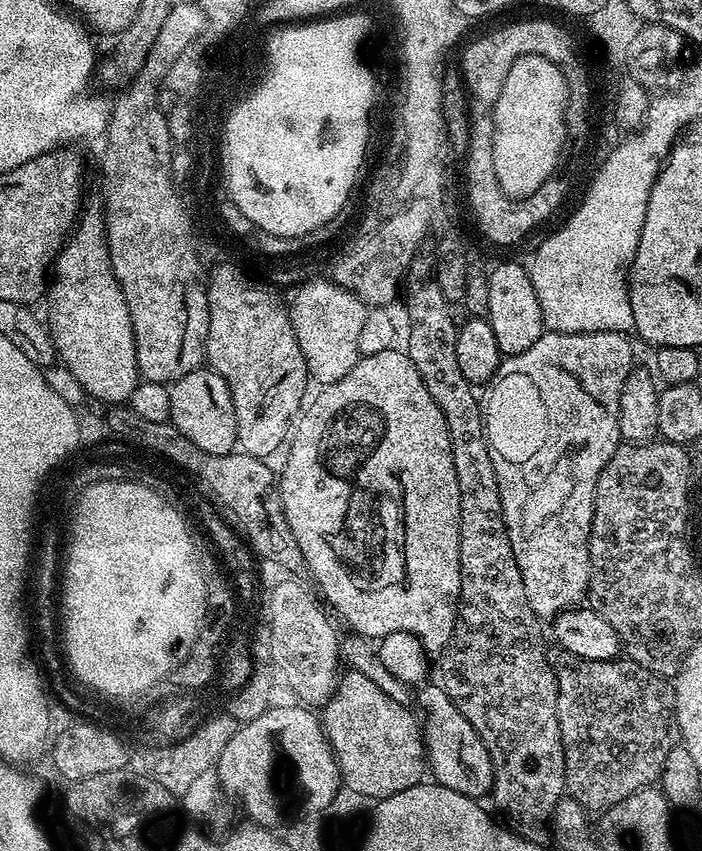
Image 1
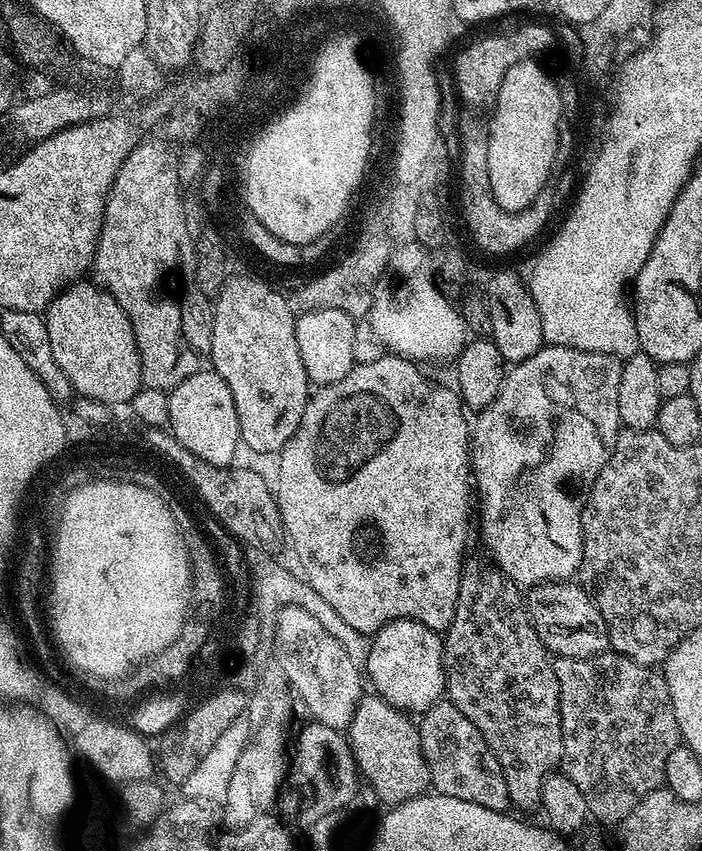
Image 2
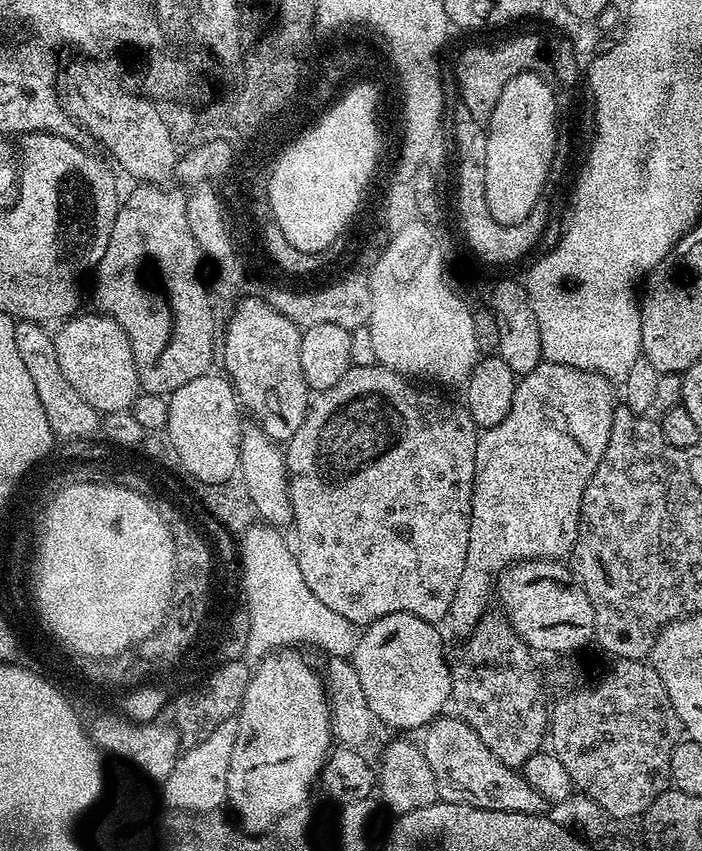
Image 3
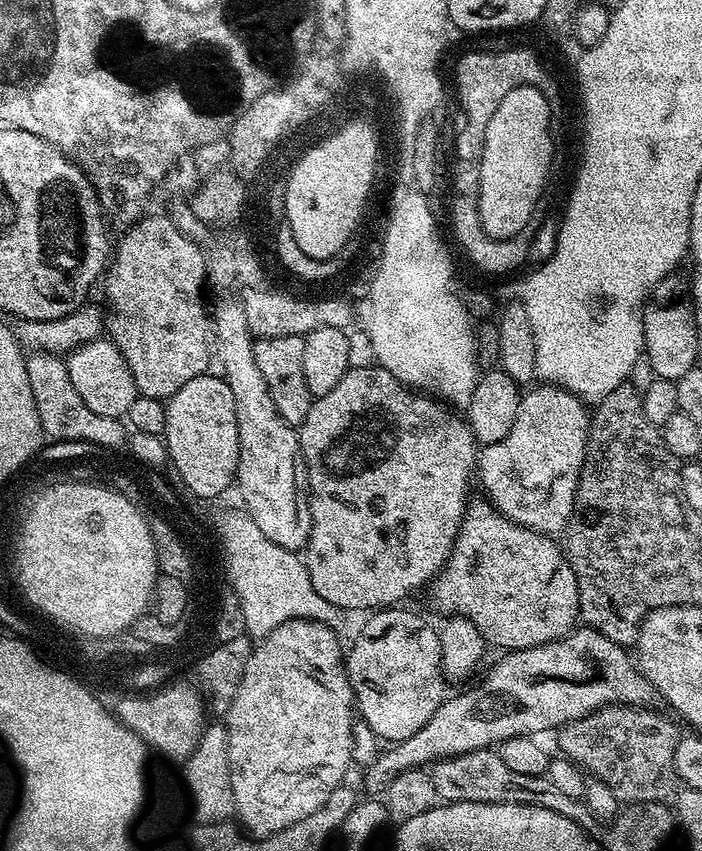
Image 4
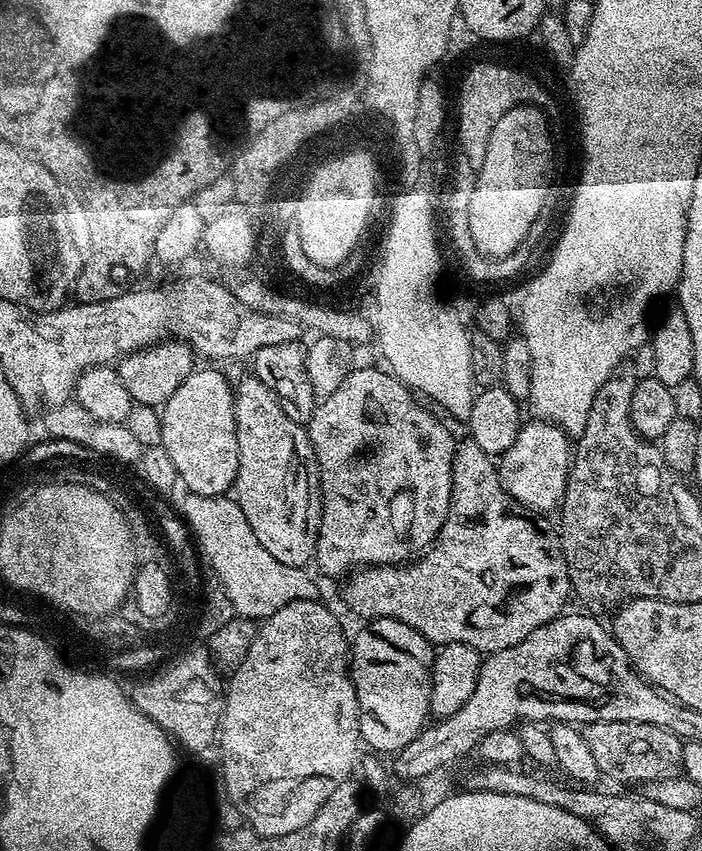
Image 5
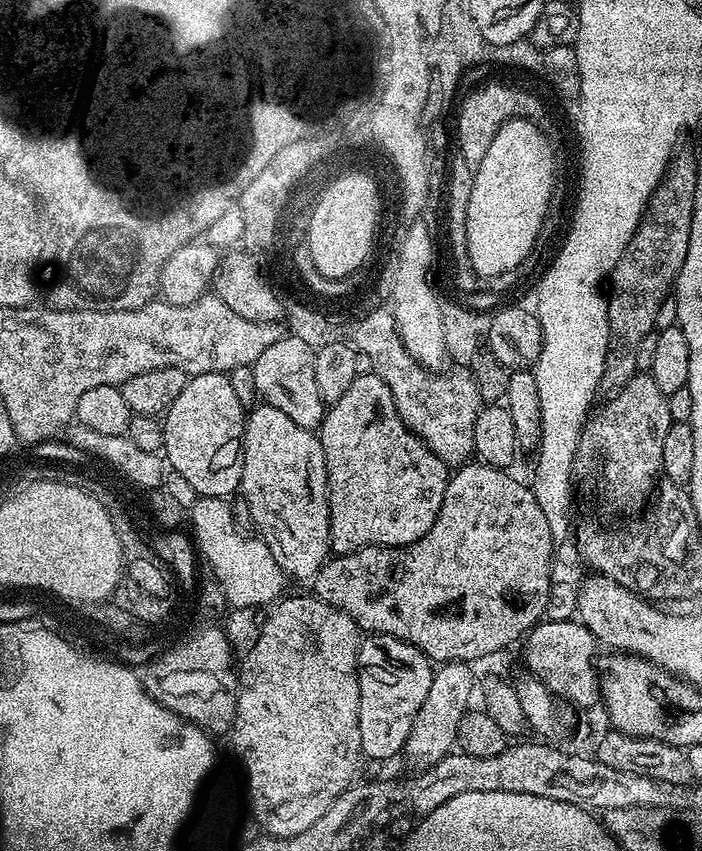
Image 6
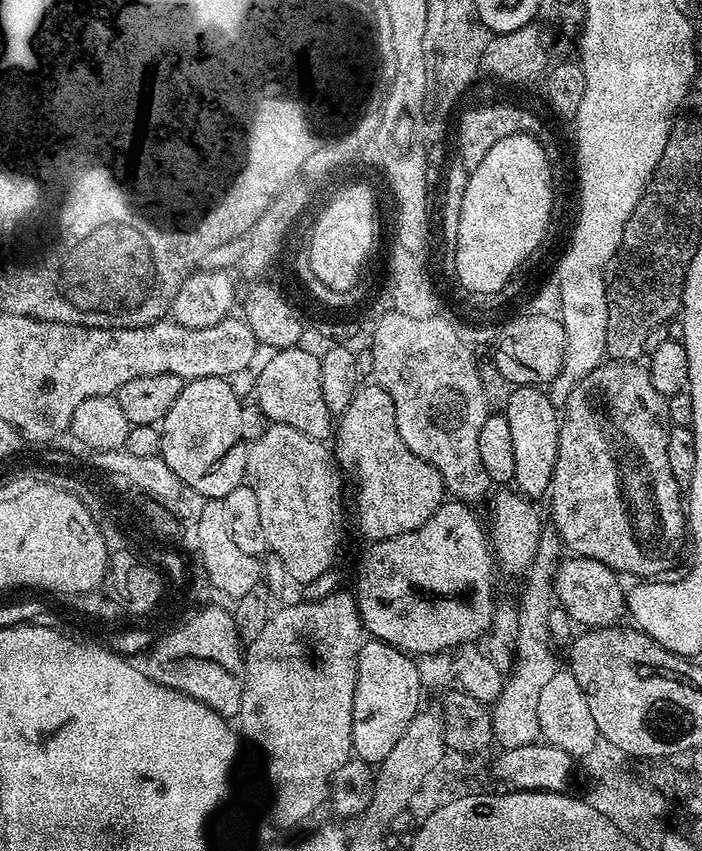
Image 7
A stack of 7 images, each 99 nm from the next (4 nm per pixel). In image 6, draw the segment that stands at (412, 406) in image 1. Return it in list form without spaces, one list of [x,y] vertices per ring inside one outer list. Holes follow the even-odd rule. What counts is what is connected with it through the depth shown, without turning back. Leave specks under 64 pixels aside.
[[[368,370],[363,374],[358,374],[354,378],[354,382],[350,382],[346,394],[342,394],[342,398],[338,398],[338,402],[334,402],[325,411],[324,420],[320,423],[318,435],[320,445],[322,446],[322,454],[326,458],[326,470],[328,471],[328,509],[330,510],[330,542],[332,543],[331,551],[337,556],[344,556],[347,552],[354,550],[362,550],[366,546],[378,546],[379,548],[401,548],[407,544],[418,542],[418,538],[422,538],[422,534],[426,534],[434,526],[434,518],[438,518],[438,510],[442,510],[442,494],[446,494],[446,486],[450,475],[449,465],[442,462],[442,458],[438,458],[438,454],[430,451],[422,441],[404,425],[402,418],[398,414],[398,410],[394,406],[394,394],[390,394],[390,386],[386,386],[386,382],[382,382],[382,378],[378,378],[375,372]]]

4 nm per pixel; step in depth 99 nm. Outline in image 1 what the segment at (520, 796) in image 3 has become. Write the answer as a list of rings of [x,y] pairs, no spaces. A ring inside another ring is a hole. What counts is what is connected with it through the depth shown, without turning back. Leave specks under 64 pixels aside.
[[[443,683],[419,685],[414,692],[414,704],[422,713],[424,750],[431,779],[463,796],[487,797],[492,790],[492,760],[474,726],[466,722],[462,710],[446,694]]]

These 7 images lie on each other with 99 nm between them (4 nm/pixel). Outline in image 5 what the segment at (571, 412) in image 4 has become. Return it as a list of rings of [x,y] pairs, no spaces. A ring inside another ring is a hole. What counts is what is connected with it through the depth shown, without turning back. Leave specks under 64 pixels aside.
[[[529,419],[523,425],[518,438],[514,438],[514,446],[506,450],[499,457],[498,471],[502,486],[512,495],[529,513],[552,512],[560,507],[562,499],[559,491],[552,492],[552,456],[560,456],[564,466],[571,465],[574,448],[570,438],[556,425],[547,420]]]

